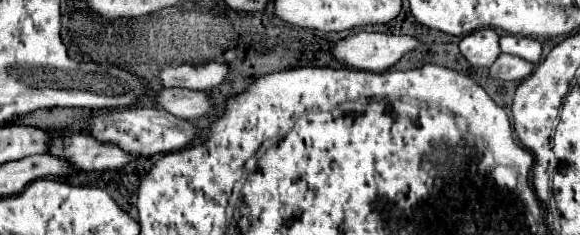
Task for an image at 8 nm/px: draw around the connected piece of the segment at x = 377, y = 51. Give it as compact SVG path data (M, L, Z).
M355 33L339 41L333 49L335 57L351 67L367 71L385 71L395 65L407 51L413 51L419 41L411 35L389 33Z

